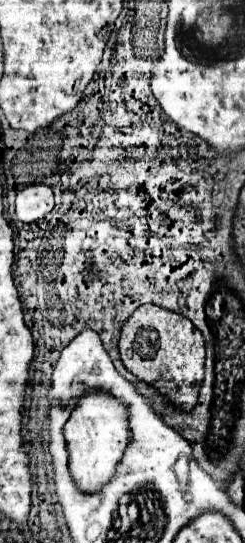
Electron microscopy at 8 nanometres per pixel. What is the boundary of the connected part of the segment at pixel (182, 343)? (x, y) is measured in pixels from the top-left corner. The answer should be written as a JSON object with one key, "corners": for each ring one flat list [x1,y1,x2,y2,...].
{"corners":[[143,304,133,312,121,330,119,354,125,368,163,394,169,404,185,412,195,408,203,382,205,340,191,320,161,306]]}

